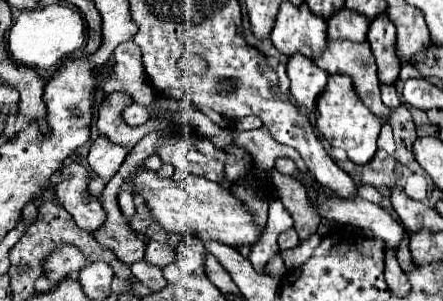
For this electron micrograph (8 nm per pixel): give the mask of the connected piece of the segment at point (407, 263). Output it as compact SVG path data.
M409 236L405 237L402 240L399 250L397 252L397 259L399 261L399 264L401 265L401 268L406 272L414 268L411 260L409 242L410 242Z

